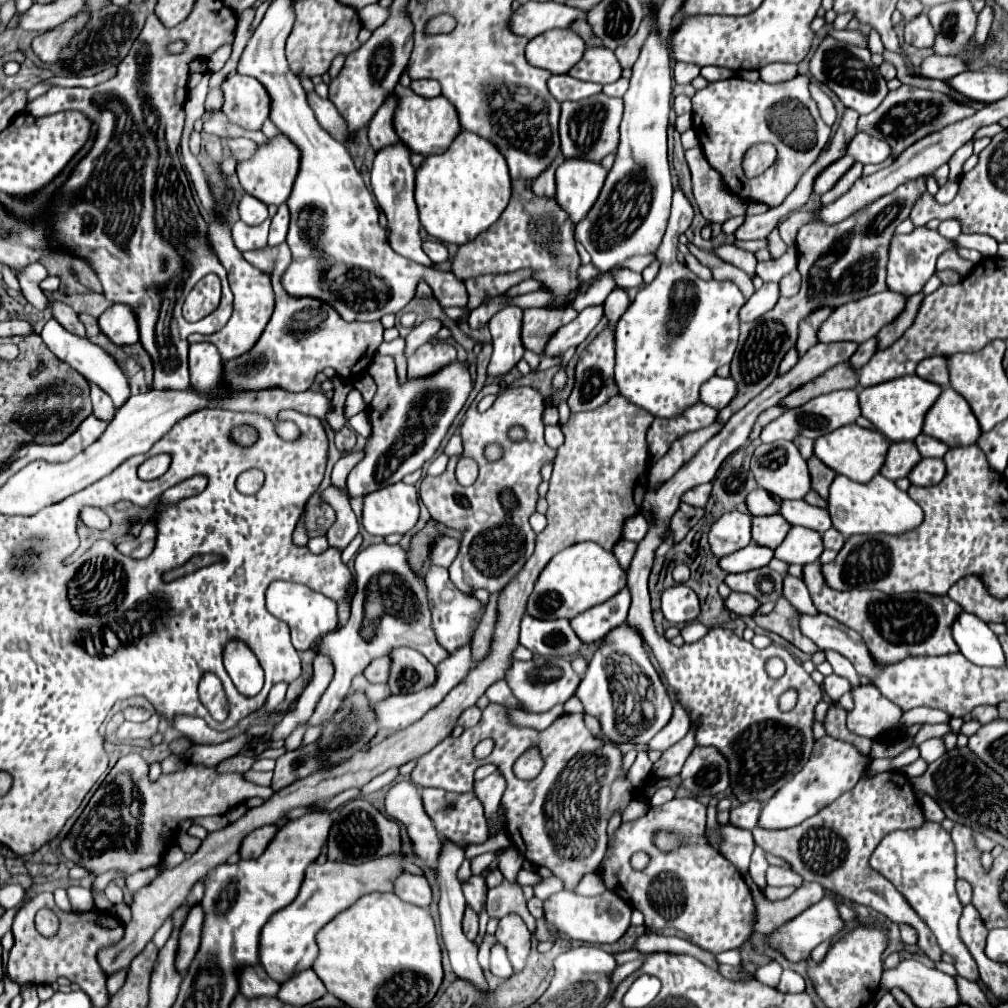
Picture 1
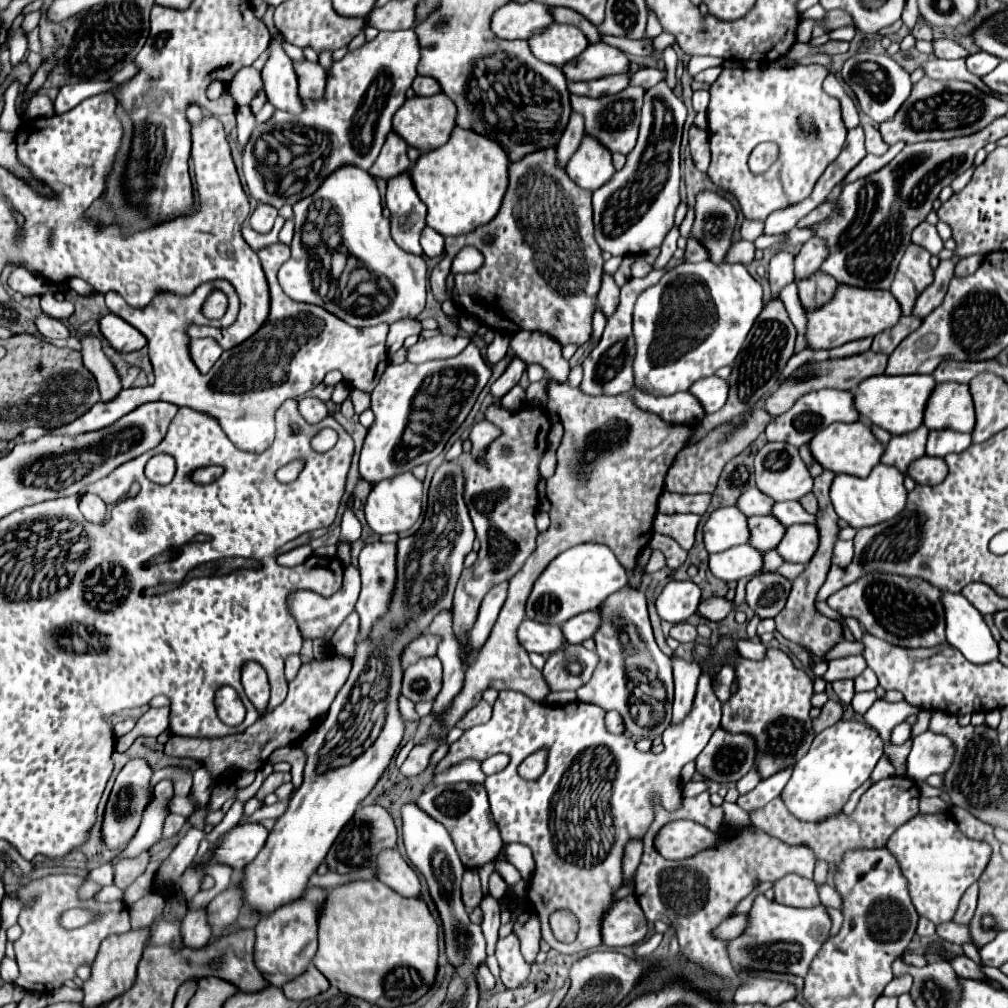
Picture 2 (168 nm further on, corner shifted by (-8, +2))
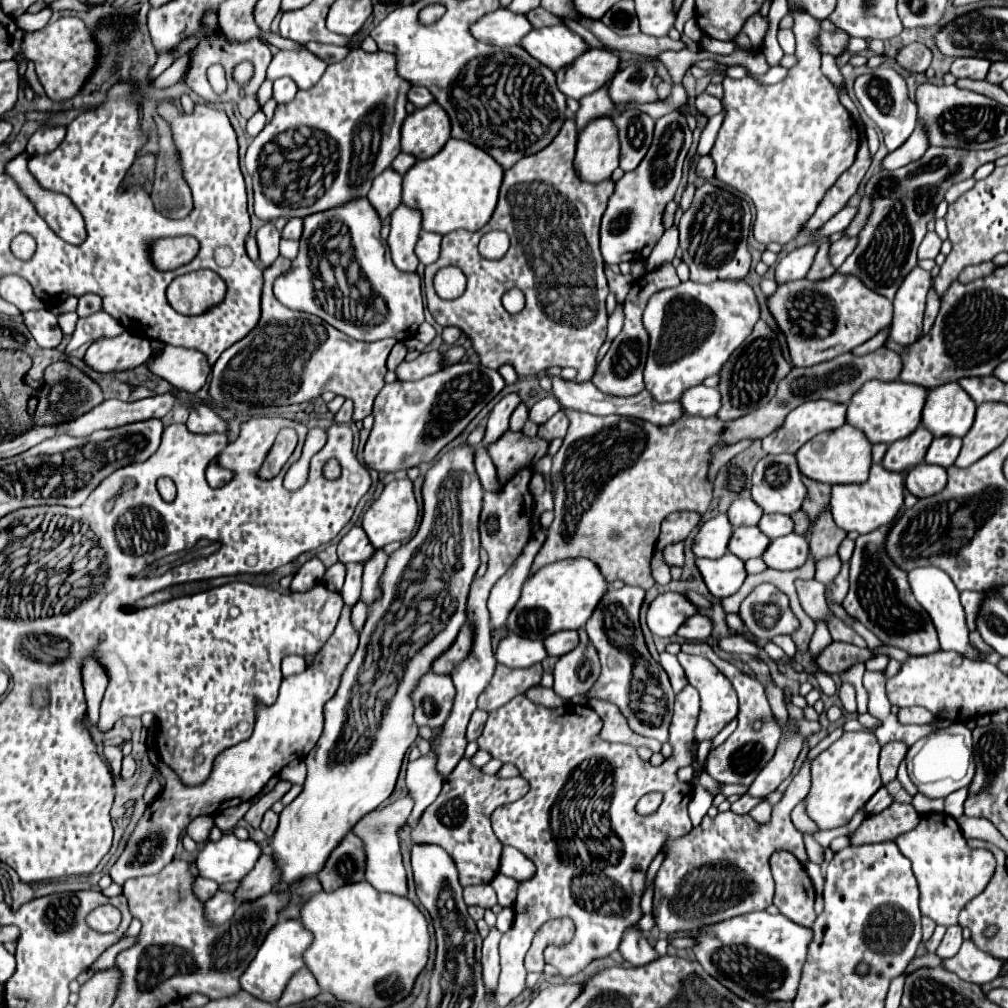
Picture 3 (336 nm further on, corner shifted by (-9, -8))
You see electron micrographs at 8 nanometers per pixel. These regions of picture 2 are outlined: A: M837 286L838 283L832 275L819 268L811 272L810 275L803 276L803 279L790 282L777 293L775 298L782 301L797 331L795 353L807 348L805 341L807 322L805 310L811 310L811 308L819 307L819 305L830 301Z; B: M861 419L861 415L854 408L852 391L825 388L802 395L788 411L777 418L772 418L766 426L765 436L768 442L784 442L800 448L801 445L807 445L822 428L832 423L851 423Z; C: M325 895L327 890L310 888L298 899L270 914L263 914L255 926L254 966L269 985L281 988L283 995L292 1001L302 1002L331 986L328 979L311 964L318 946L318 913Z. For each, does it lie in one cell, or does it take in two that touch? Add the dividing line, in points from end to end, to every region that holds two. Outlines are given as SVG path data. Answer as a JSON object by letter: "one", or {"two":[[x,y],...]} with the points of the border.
{"A":{"two":[[795,282],[794,285],[797,289],[798,298],[805,309]]},"B":"one","C":{"two":[[311,964],[295,977],[280,987]]}}

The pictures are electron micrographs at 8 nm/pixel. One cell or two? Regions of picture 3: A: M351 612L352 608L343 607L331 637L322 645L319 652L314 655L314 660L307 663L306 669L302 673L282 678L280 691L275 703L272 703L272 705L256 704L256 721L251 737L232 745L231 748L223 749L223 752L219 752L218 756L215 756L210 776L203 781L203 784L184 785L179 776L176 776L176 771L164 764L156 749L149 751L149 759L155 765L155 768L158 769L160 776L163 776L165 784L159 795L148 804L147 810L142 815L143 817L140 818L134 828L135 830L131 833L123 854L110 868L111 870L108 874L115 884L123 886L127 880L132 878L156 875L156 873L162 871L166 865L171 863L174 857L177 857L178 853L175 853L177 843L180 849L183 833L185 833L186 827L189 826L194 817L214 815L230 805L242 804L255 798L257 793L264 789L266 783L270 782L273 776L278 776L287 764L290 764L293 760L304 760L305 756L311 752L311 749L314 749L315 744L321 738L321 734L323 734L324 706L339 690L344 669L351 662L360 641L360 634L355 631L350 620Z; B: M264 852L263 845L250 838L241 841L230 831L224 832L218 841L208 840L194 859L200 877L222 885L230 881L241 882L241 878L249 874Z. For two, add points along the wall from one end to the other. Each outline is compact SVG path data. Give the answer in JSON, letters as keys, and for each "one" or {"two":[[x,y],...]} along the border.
{"A":"one","B":"one"}

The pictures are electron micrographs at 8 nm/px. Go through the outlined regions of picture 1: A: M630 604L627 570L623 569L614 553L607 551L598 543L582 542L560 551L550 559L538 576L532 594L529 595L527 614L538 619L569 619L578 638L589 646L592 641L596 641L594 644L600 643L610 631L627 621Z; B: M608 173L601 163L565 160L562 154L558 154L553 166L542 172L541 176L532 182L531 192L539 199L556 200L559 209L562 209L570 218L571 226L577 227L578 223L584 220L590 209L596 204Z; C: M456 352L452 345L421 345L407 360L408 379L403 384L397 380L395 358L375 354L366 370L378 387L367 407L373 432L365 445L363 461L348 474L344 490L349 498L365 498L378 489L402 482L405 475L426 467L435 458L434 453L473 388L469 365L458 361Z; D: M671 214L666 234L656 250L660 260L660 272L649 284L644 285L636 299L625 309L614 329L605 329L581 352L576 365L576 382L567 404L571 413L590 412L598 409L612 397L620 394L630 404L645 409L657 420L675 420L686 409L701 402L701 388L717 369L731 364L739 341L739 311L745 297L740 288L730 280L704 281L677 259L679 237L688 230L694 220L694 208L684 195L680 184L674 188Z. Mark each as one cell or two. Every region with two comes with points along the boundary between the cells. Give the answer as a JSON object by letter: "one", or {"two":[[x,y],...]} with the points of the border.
{"A":{"two":[[626,588],[623,588],[607,600],[580,612],[570,620]]},"B":{"two":[[565,160],[554,172],[555,199]]},"C":{"two":[[456,360],[423,379],[408,379]]},"D":{"two":[[614,329],[612,332],[614,336],[613,376],[614,384],[619,393]]}}

